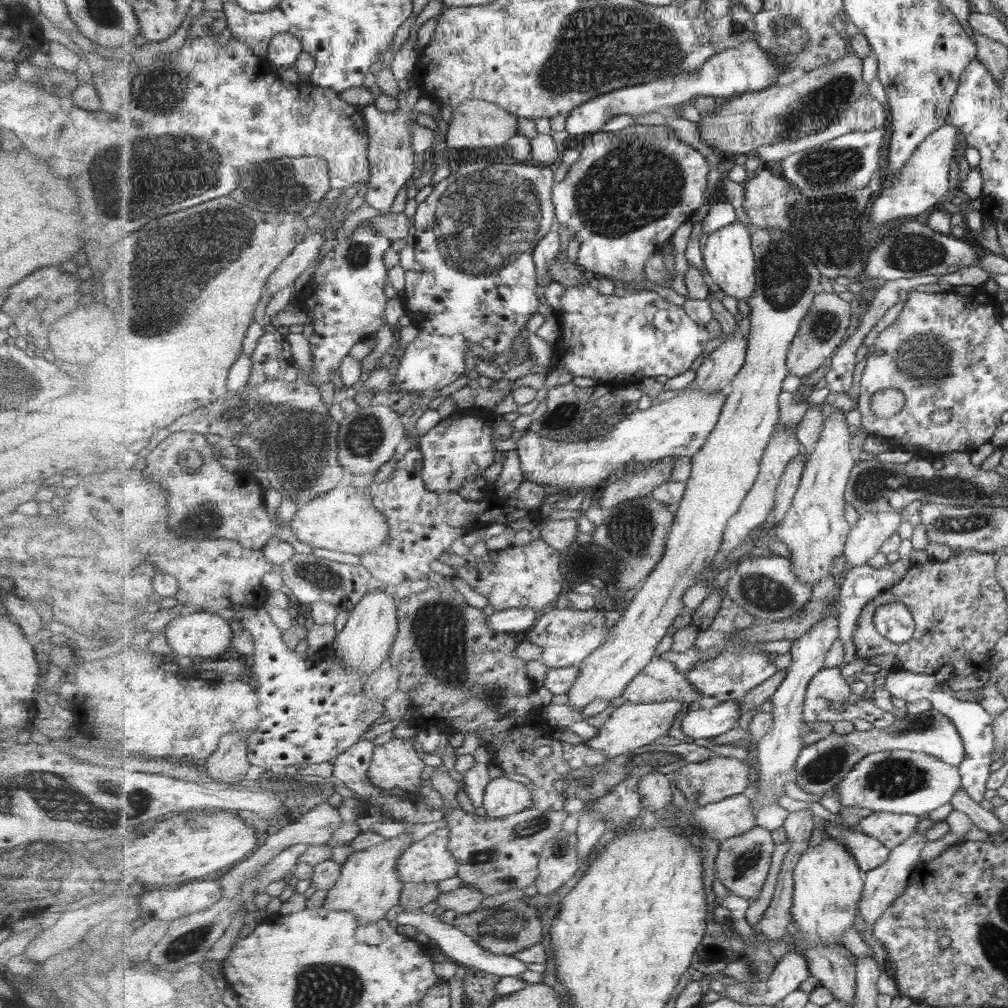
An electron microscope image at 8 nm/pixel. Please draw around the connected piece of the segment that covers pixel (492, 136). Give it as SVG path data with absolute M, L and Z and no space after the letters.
M469 100L457 106L448 125L445 144L458 151L462 148L501 148L519 134L519 117L499 105L483 100Z

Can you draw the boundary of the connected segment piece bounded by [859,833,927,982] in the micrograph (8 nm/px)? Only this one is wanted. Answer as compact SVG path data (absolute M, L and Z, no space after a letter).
M925 833L911 835L903 844L892 850L884 865L865 874L865 888L860 901L859 913L861 919L866 923L866 930L862 934L862 939L874 952L875 960L880 964L882 972L894 982L896 981L896 969L891 963L888 947L879 938L876 938L875 926L882 915L892 906L892 903L895 903L895 900L907 890L915 871L921 864L919 856L921 856L925 846L927 846Z

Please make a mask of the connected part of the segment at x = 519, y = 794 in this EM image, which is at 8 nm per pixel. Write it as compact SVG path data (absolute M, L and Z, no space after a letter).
M508 777L495 778L487 785L484 809L491 818L503 818L527 810L533 805L533 787Z

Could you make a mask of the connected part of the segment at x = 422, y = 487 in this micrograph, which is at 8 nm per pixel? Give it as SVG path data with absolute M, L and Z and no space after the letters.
M419 448L411 449L399 460L391 476L381 484L374 486L372 502L389 520L389 540L360 556L360 562L370 574L381 580L391 589L407 579L426 578L431 571L429 565L433 560L441 560L445 551L451 550L451 542L461 538L470 529L486 524L505 524L519 522L529 517L531 512L543 505L543 500L552 493L545 485L523 480L509 496L478 500L465 500L459 492L435 493L428 490L423 478L423 455Z

